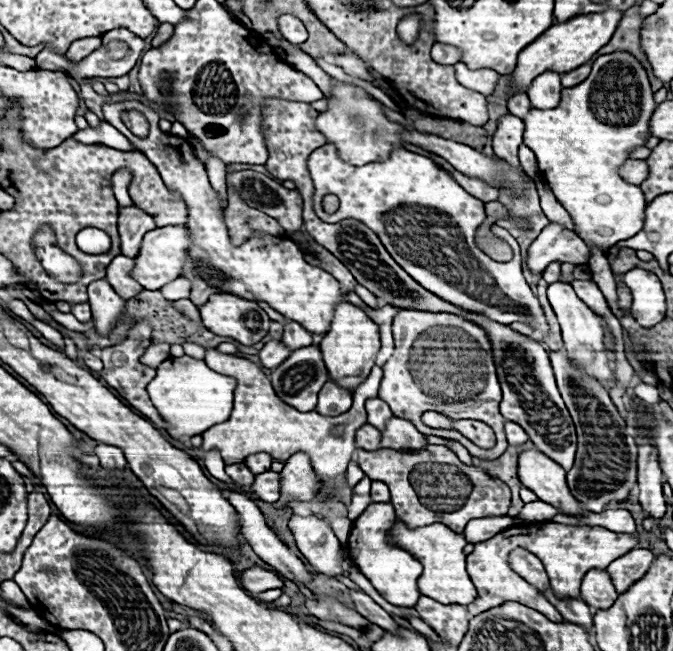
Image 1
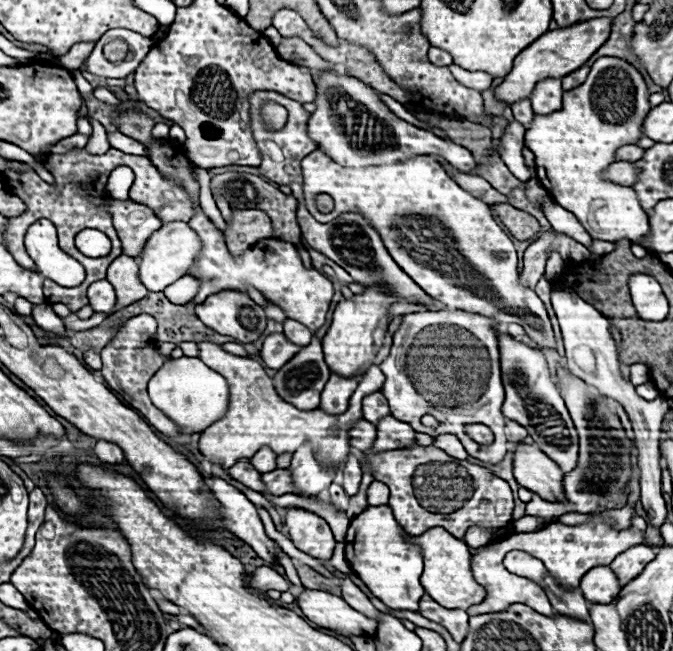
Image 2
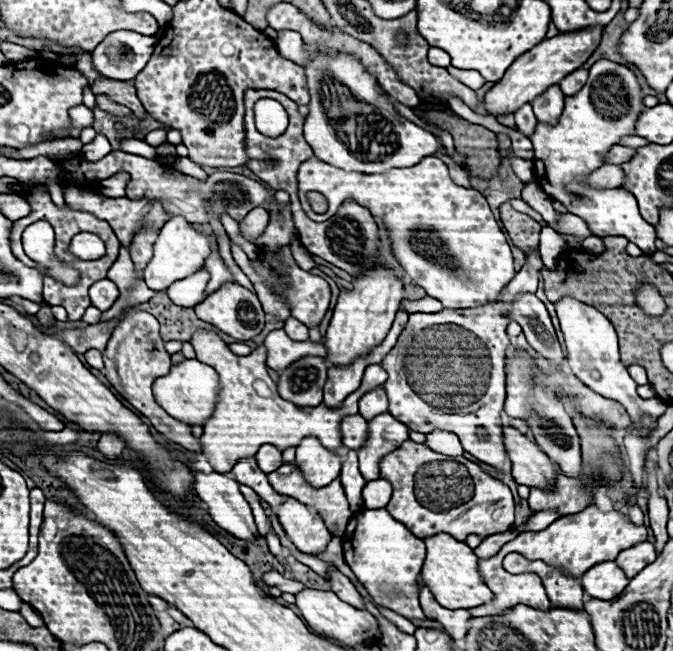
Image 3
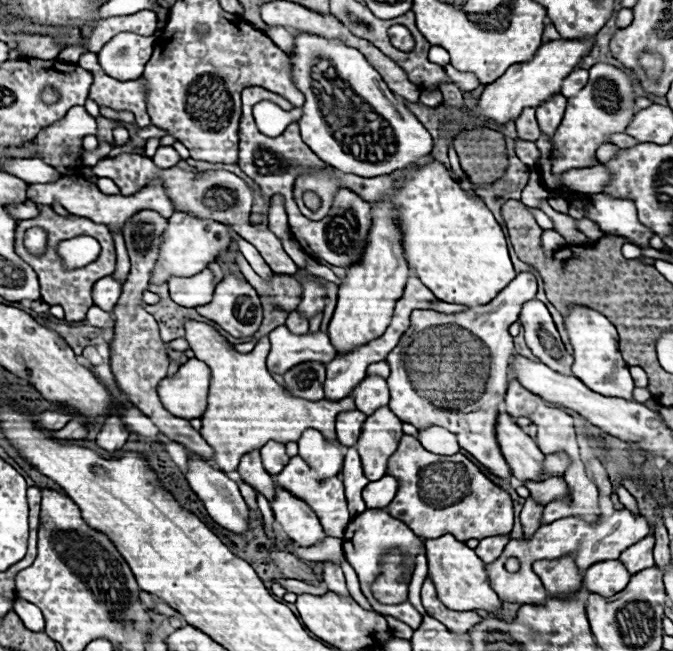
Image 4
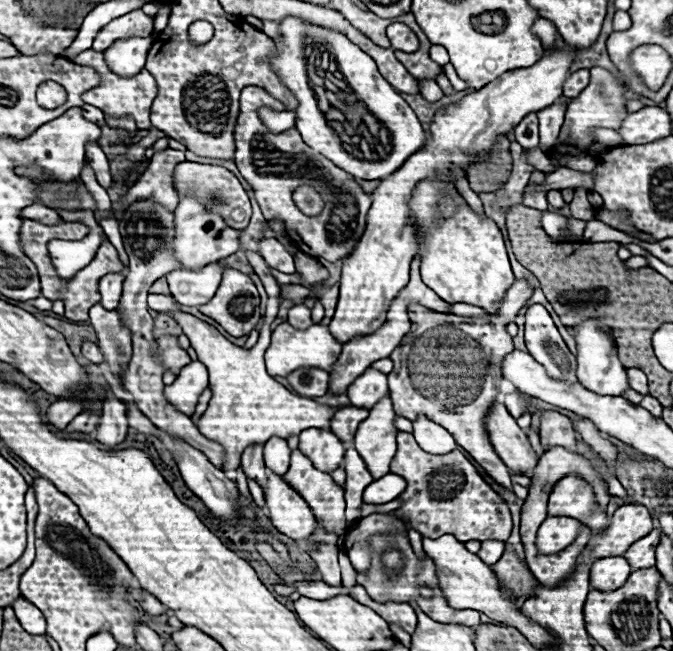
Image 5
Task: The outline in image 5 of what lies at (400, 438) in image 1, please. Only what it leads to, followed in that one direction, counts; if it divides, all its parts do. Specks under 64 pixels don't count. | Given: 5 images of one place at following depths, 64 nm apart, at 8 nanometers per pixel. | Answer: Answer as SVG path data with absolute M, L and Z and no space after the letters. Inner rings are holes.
M382 398L372 410L370 416L360 422L354 446L360 452L372 478L381 478L390 471L390 463L396 452L396 434L394 410L390 398Z

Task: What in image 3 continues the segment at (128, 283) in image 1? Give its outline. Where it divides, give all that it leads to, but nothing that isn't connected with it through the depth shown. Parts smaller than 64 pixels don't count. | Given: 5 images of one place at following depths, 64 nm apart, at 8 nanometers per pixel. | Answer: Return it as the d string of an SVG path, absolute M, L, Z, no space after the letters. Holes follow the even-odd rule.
M126 248L119 250L116 262L114 262L112 268L108 270L108 278L110 278L112 282L116 282L116 286L118 286L118 290L120 290L120 296L118 296L116 304L114 304L110 310L102 313L102 322L114 318L118 312L130 308L130 306L136 306L136 304L140 304L140 302L148 302L148 298L154 294L154 292L144 284L144 280L136 278L134 262L132 262L129 250L126 250Z

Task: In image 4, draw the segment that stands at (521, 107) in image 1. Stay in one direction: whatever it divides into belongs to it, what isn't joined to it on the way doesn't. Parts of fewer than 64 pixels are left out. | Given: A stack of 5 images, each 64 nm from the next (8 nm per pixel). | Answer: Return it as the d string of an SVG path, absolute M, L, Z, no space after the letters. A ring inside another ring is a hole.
M524 108L524 112L516 118L516 128L518 128L518 138L536 142L536 138L540 136L540 128L538 128L538 124L536 124L534 110Z

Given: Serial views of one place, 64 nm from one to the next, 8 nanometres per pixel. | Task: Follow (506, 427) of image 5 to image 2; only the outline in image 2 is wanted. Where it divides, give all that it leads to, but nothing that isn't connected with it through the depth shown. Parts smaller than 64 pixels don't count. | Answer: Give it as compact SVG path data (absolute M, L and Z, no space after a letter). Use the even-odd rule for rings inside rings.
M516 444L514 478L520 486L532 490L544 500L564 502L564 472L534 444Z

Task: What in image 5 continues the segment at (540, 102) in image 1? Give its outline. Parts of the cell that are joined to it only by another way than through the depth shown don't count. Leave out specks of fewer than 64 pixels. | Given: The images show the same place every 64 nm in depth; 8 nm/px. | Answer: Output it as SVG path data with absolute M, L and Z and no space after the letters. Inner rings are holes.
M562 100L546 106L544 110L538 110L538 122L540 122L540 148L552 146L558 138L562 120L564 120L566 104Z

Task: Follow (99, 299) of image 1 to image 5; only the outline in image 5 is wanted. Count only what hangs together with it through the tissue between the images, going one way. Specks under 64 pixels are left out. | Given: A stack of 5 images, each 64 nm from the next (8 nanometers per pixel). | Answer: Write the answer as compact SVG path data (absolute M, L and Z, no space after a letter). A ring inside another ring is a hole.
M120 272L106 274L104 278L100 278L100 282L98 282L100 304L106 310L114 310L118 306L120 294L122 294L122 282L124 282L124 274L120 274Z

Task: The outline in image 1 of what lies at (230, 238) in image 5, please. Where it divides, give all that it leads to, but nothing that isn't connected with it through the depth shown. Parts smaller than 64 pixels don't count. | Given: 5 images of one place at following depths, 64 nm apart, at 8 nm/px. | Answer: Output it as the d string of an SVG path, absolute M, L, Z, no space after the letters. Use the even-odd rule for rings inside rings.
M164 226L164 228L154 228L150 230L142 244L140 244L140 252L134 258L134 268L130 272L130 276L144 288L144 290L158 290L164 284L168 284L170 280L178 278L180 268L184 264L184 256L186 256L186 248L190 246L190 238L184 226Z

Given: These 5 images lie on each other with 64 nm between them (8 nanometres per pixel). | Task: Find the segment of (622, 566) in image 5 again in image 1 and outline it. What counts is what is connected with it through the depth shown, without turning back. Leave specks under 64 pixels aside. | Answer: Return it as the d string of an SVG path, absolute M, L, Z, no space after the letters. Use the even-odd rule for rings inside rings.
M590 570L582 580L582 600L592 608L608 608L618 598L606 570Z

